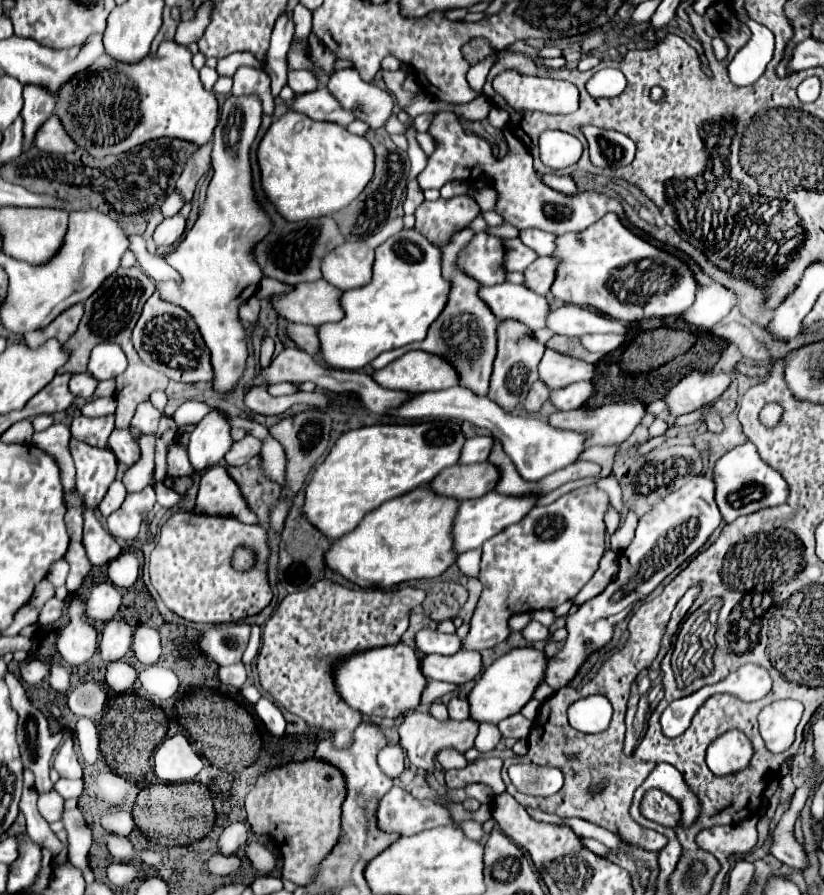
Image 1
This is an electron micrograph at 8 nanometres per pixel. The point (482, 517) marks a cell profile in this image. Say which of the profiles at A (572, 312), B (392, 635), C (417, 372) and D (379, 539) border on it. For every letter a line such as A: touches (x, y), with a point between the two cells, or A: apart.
A: apart
B: apart
C: apart
D: touches (451, 531)

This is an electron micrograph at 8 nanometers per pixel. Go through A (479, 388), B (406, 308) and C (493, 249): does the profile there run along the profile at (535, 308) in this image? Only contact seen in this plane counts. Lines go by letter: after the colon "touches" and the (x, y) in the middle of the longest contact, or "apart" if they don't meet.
A: touches (486, 305)
B: apart
C: touches (493, 284)

